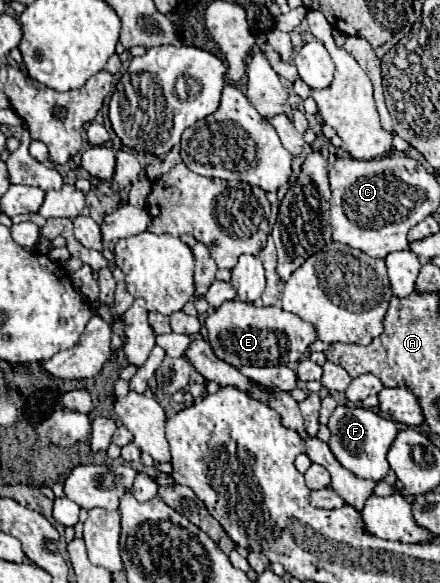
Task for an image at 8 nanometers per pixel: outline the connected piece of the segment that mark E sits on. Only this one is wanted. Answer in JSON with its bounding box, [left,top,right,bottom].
[205,300,317,368]

